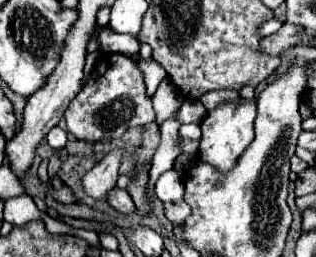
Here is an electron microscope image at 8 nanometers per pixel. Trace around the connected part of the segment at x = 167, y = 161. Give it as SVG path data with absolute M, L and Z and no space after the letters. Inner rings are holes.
M171 116L169 120L165 120L161 124L161 142L155 150L155 156L153 156L153 166L149 170L149 181L147 186L147 195L154 196L154 184L157 178L174 167L175 158L181 154L179 150L179 136L177 136L177 130L179 130L179 122L175 122L175 116Z

